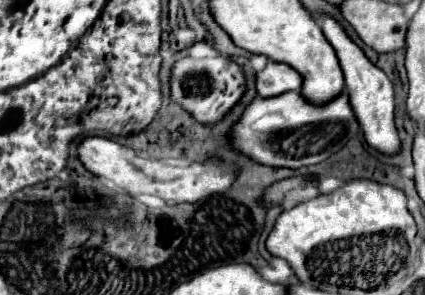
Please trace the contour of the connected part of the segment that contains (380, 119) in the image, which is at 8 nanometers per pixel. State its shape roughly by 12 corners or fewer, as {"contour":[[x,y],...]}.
{"contour":[[330,16],[334,46],[356,120],[370,148],[402,150],[394,84]]}

